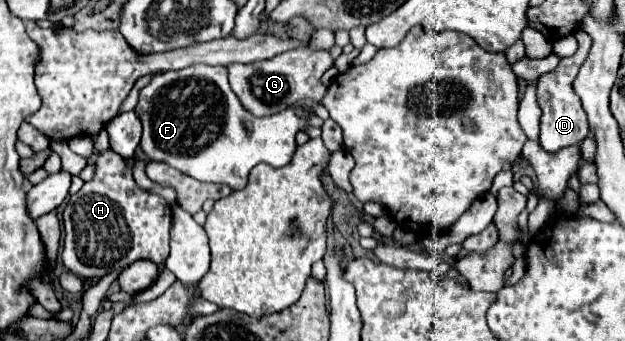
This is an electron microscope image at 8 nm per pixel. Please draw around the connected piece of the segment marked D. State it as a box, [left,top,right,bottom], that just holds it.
[537,30,591,152]

